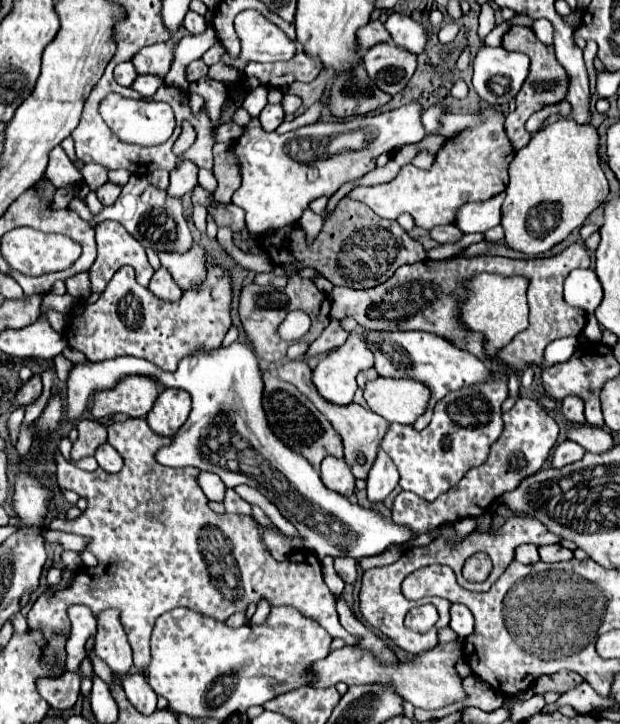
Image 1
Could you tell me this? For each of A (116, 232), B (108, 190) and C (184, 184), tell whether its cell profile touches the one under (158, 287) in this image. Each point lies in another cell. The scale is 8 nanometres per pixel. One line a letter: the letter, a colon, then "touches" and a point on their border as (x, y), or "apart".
A: touches (150, 279)
B: apart
C: apart

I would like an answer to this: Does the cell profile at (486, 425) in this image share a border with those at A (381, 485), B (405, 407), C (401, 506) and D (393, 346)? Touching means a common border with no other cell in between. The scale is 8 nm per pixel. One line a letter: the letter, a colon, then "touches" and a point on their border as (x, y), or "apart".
A: touches (393, 463)
B: touches (401, 423)
C: touches (464, 475)
D: touches (444, 398)

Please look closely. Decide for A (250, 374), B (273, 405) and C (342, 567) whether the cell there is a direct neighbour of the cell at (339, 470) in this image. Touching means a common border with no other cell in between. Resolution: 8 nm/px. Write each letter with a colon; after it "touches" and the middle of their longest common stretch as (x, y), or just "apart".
A: touches (329, 488)
B: touches (325, 457)
C: apart

